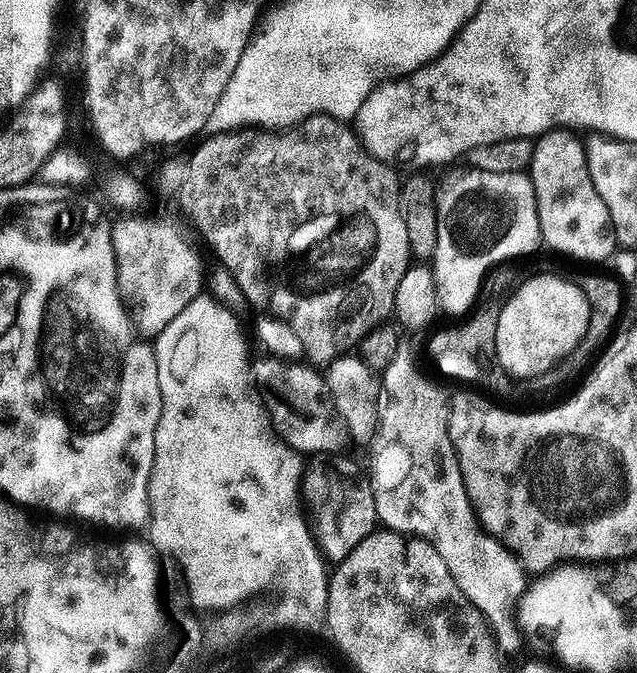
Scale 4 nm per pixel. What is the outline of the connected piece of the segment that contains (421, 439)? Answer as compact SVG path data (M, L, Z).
M408 346L400 347L398 354L394 356L394 362L383 372L382 380L384 380L384 384L382 383L382 392L386 397L386 403L382 408L380 427L377 428L376 436L370 445L370 451L372 451L372 474L370 473L370 483L373 490L377 521L379 521L385 529L394 532L402 532L406 536L418 536L420 539L430 542L430 546L434 546L434 550L438 550L438 554L442 554L442 562L446 562L446 567L450 570L450 578L454 578L454 582L458 582L458 590L462 590L462 594L466 594L466 598L470 598L470 602L474 602L476 609L481 612L485 620L488 621L493 633L498 637L499 643L503 645L505 649L518 647L521 633L518 631L518 624L514 619L514 615L520 598L524 595L524 589L526 587L524 575L526 575L526 569L511 549L507 548L504 544L499 544L498 541L480 525L480 519L476 516L476 513L472 511L472 503L466 494L466 486L462 482L460 463L458 462L456 451L450 442L450 434L448 433L449 393L444 393L430 377L423 376L423 374L420 373L420 368L416 365L416 360L412 357L412 352L408 349Z

